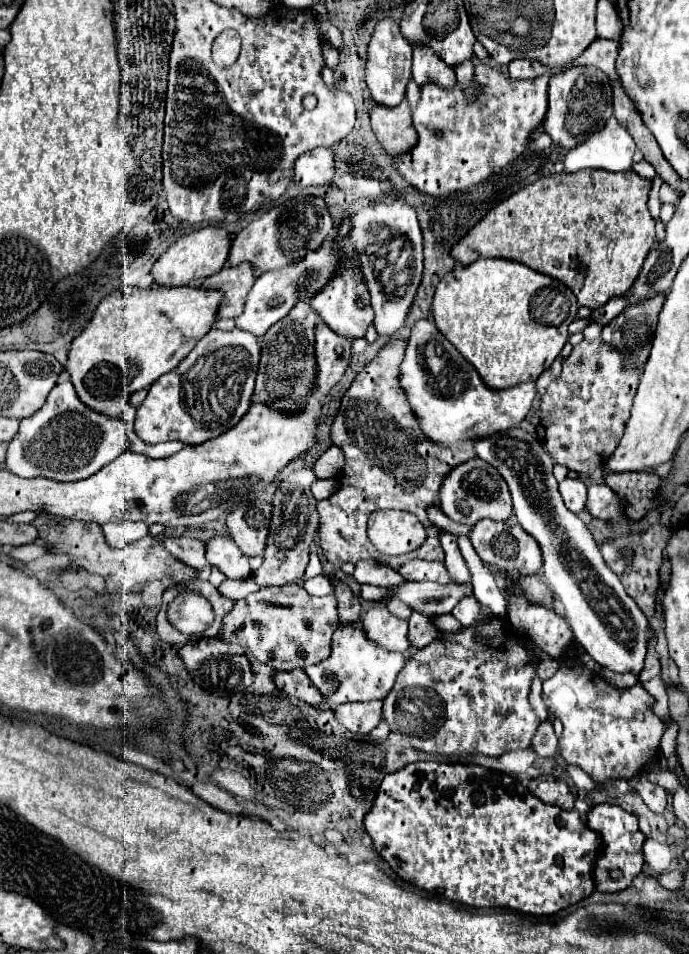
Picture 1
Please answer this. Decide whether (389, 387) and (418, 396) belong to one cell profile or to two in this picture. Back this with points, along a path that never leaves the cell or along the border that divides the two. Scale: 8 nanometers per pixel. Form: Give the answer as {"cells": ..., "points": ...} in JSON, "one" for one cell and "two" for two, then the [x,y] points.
{"cells":"two","points":[[406,351],[400,369],[400,383],[406,392],[414,415],[417,416],[418,425],[421,425],[422,431],[427,435]]}

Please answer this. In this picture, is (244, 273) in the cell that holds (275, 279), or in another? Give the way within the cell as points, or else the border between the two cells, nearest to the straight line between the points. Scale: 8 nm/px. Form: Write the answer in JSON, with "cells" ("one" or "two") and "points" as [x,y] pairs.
{"cells":"two","points":[[235,319],[243,313],[246,297],[249,295],[254,281],[258,278],[258,274]]}

